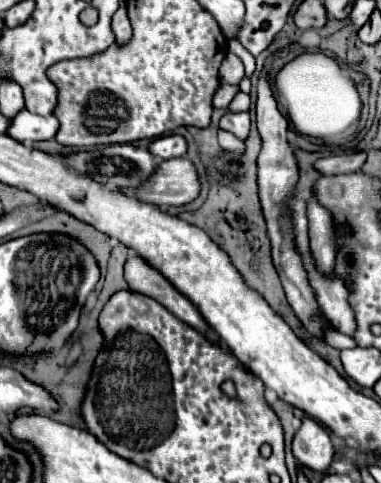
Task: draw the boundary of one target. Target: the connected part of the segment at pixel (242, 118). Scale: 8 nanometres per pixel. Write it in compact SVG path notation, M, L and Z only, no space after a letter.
M226 109L224 117L220 119L220 127L232 131L234 135L238 135L240 139L248 137L248 129L250 129L250 117L246 111L242 113L232 113L230 109Z

